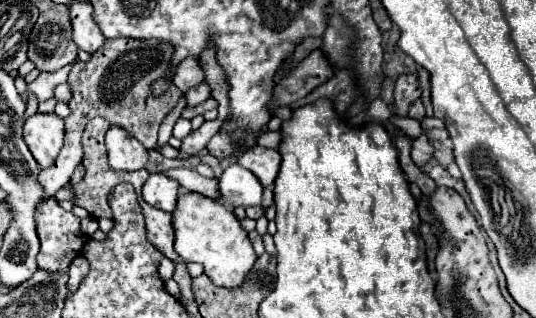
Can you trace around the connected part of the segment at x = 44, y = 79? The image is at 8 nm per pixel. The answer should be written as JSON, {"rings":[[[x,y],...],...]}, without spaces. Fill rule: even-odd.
{"rings":[[[70,66],[60,68],[58,72],[42,72],[32,84],[28,84],[26,94],[22,94],[22,100],[28,102],[28,94],[34,94],[34,96],[38,98],[38,102],[44,102],[44,100],[52,98],[52,96],[54,96],[54,88],[56,88],[58,84],[66,82],[68,72],[70,72]]]}

